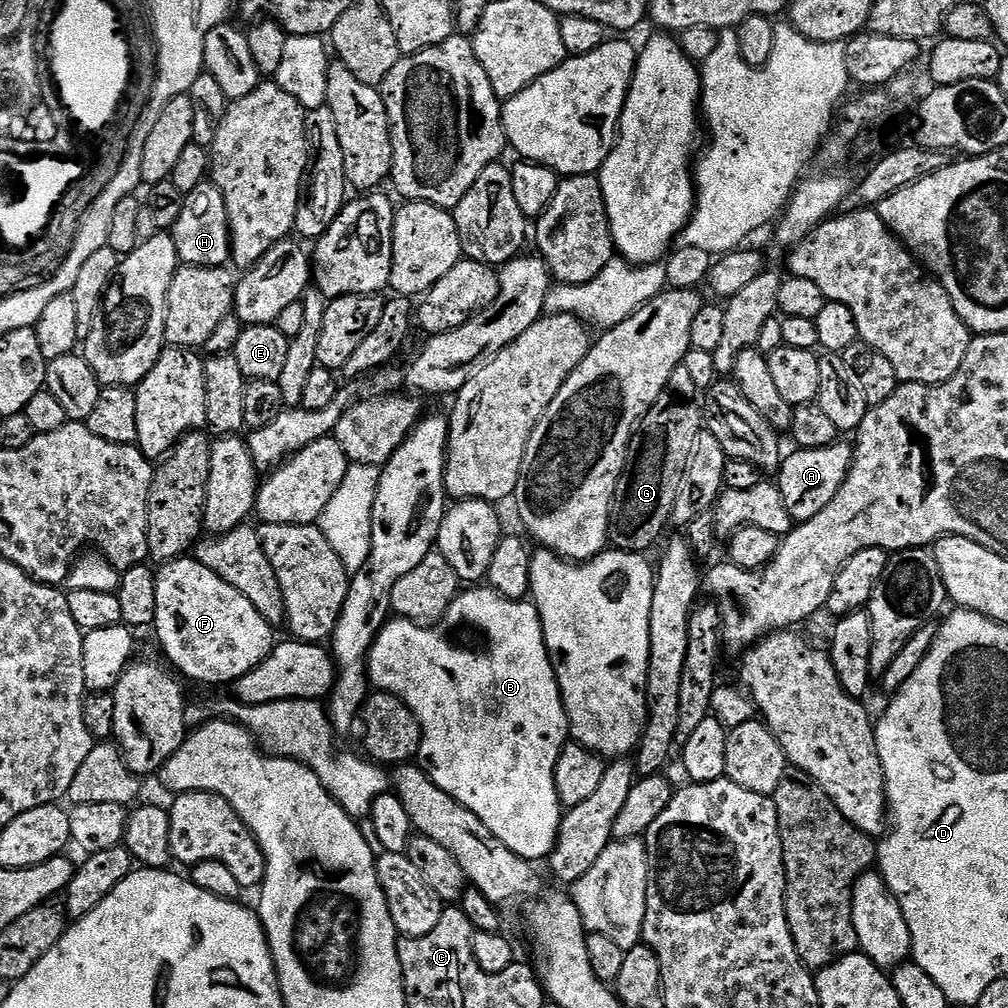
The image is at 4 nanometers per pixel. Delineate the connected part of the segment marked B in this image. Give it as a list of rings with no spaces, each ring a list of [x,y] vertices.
[[[487,586],[473,588],[476,588],[473,592],[461,591],[435,626],[425,626],[415,620],[403,618],[389,619],[368,654],[368,678],[379,691],[397,696],[419,718],[421,731],[419,759],[431,780],[439,788],[446,790],[446,794],[450,794],[450,798],[457,800],[463,808],[474,813],[486,826],[486,830],[490,830],[490,834],[494,834],[498,842],[514,850],[514,854],[529,862],[537,862],[536,860],[540,859],[543,861],[551,856],[552,848],[556,845],[556,835],[560,832],[562,805],[556,789],[556,763],[570,736],[568,715],[556,681],[556,669],[548,659],[548,647],[544,641],[542,622],[535,604],[524,600],[507,600]]]

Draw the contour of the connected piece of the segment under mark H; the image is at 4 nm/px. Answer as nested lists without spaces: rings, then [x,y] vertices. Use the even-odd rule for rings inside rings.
[[[211,182],[199,184],[194,190],[186,193],[182,214],[172,224],[170,235],[177,254],[180,255],[180,264],[189,268],[223,268],[232,258],[232,235],[228,225],[228,215],[226,214],[226,202],[216,185]]]

